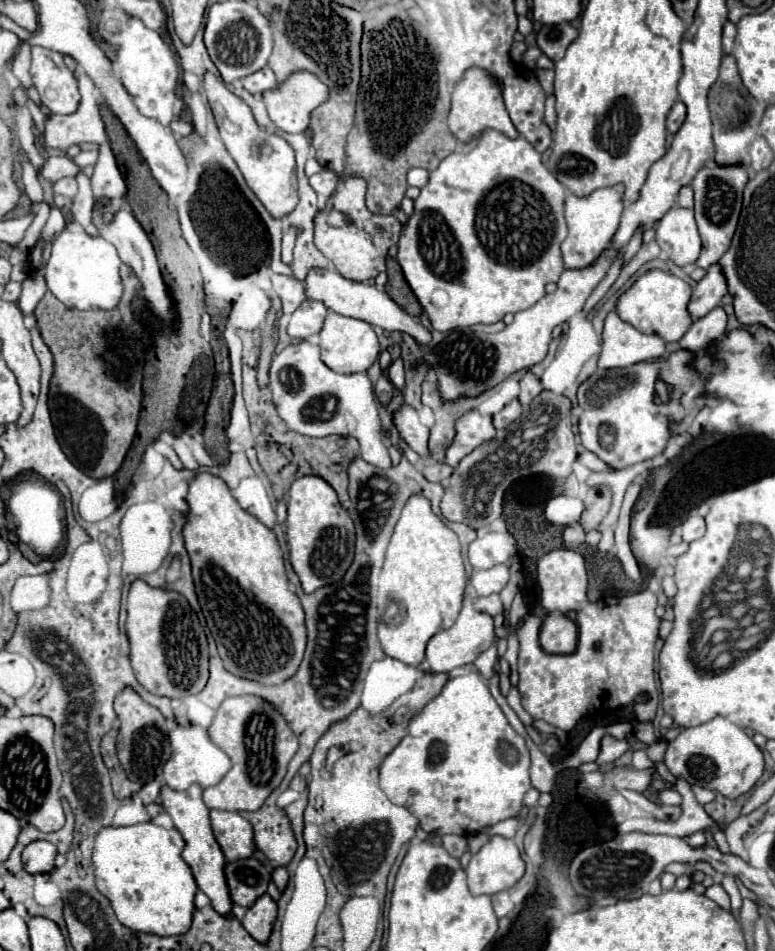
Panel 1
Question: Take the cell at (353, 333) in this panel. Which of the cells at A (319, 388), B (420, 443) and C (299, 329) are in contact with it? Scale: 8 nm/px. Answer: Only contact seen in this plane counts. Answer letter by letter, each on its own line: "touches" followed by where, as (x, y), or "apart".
A: touches (333, 369)
B: apart
C: touches (323, 322)

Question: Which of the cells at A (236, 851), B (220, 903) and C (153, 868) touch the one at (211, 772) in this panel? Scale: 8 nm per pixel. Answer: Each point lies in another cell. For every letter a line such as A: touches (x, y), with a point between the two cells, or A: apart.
A: apart
B: touches (184, 789)
C: apart

